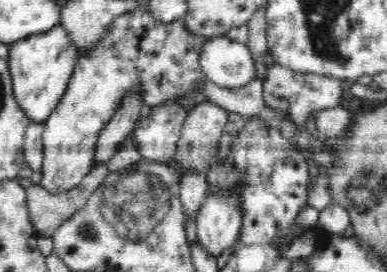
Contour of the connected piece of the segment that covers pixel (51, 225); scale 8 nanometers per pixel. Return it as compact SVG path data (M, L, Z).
M98 163L73 189L61 193L45 191L33 184L26 188L26 206L30 222L40 236L52 237L55 230L73 214L76 214L87 198L101 186L109 173L106 164Z

